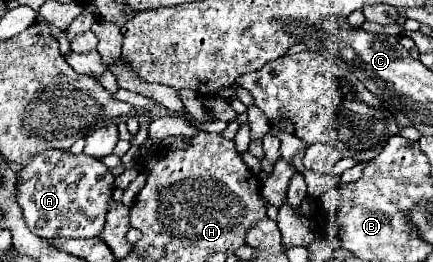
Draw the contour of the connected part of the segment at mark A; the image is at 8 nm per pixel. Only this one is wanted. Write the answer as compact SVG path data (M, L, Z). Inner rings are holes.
M48 149L32 157L28 165L24 165L18 173L18 183L16 183L16 201L22 207L24 221L28 229L46 239L54 237L98 237L106 219L106 209L108 201L112 199L112 187L114 175L106 169L106 165L100 159L88 157L84 153L74 155L70 151L60 151L60 149Z

